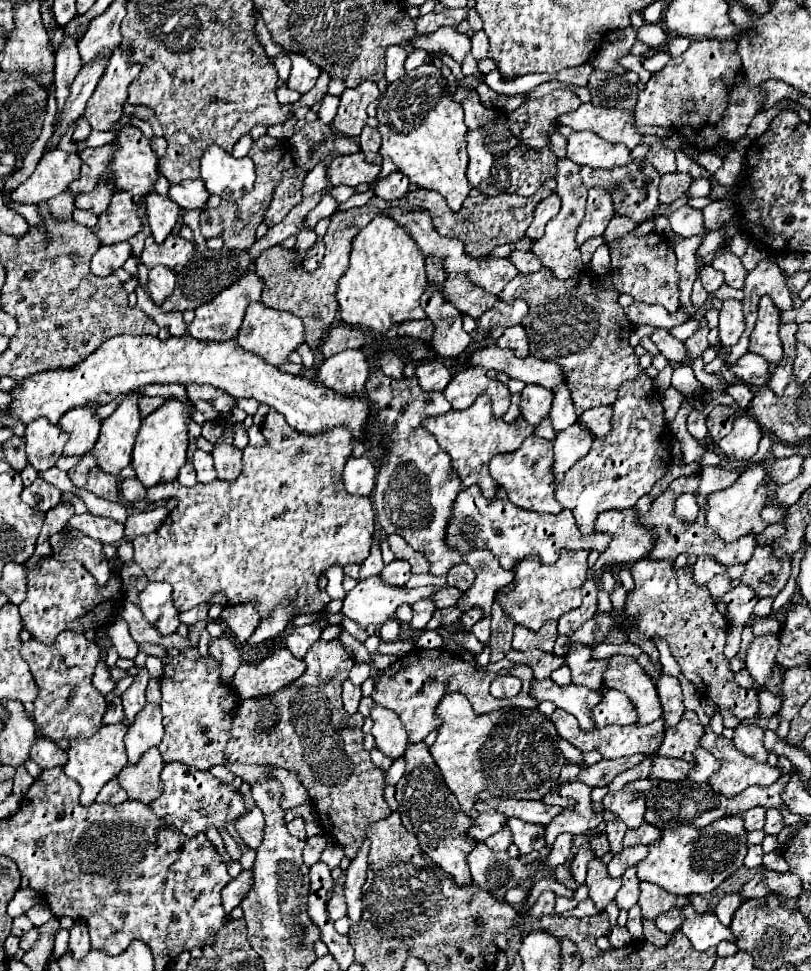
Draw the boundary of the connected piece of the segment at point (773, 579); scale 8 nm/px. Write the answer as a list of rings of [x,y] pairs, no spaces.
[[[756,546],[752,558],[746,562],[746,570],[740,584],[752,588],[758,598],[774,598],[790,576],[790,560],[774,560],[770,548]]]

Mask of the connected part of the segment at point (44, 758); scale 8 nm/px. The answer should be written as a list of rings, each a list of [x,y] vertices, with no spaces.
[[[38,736],[34,746],[30,748],[30,760],[34,760],[44,770],[44,768],[62,766],[66,762],[66,754],[52,740],[46,740],[44,736]]]

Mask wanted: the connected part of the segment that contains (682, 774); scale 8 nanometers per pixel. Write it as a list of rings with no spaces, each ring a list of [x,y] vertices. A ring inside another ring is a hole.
[[[652,756],[650,778],[658,778],[658,780],[684,780],[690,768],[692,768],[692,764],[686,762],[686,760]]]

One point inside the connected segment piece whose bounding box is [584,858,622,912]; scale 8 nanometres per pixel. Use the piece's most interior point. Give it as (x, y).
(601, 888)

